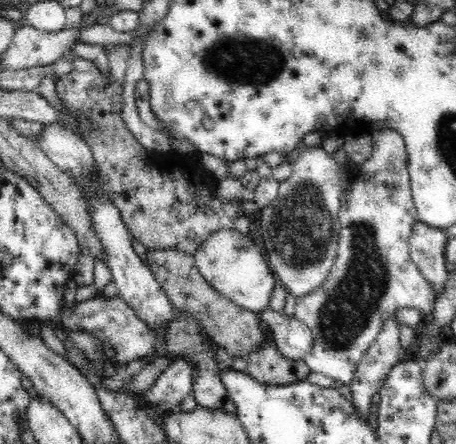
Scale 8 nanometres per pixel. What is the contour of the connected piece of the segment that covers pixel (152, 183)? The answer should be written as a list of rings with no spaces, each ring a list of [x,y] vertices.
[[[77,57],[73,60],[73,70],[71,70],[68,75],[64,75],[55,80],[55,90],[57,91],[57,96],[62,100],[62,104],[66,105],[70,110],[74,110],[74,114],[82,114],[82,118],[91,118],[91,121],[94,123],[94,132],[93,134],[84,134],[84,132],[79,132],[76,135],[81,137],[85,144],[91,149],[91,152],[94,156],[94,167],[96,168],[97,179],[102,183],[104,192],[107,193],[109,199],[114,202],[114,205],[120,210],[122,219],[126,224],[126,227],[129,229],[130,234],[134,236],[145,248],[151,252],[157,249],[177,249],[187,254],[195,254],[195,251],[200,248],[200,246],[207,241],[211,234],[215,234],[218,230],[229,229],[234,230],[237,233],[244,235],[249,235],[249,228],[251,228],[251,220],[249,220],[250,215],[243,213],[241,210],[241,200],[234,201],[225,201],[217,197],[215,184],[216,181],[213,178],[209,177],[207,171],[205,171],[201,166],[197,165],[194,160],[184,159],[175,157],[173,154],[159,154],[152,152],[149,149],[146,149],[143,144],[139,143],[139,140],[133,136],[133,134],[127,129],[123,118],[121,117],[121,104],[123,104],[123,90],[124,88],[115,83],[115,79],[112,75],[104,76],[101,70],[97,69],[95,63],[91,60],[83,59],[82,57]]]

